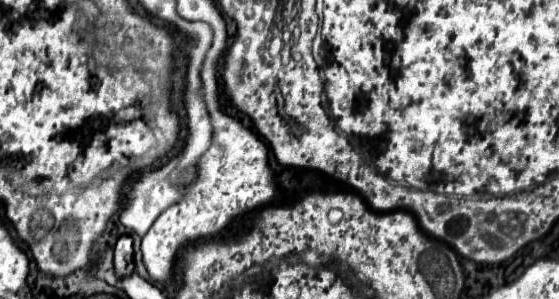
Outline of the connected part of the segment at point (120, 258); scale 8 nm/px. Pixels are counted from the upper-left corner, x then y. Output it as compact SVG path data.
M120 236L114 246L114 270L118 280L134 272L134 248L130 236Z

